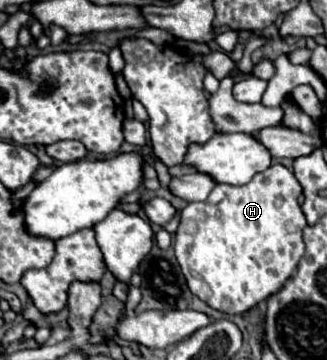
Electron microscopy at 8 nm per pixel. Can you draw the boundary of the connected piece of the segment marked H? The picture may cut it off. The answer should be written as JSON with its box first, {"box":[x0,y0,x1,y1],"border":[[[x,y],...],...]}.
{"box":[174,165,306,315],"border":[[[272,165],[270,169],[258,173],[248,185],[216,185],[206,201],[188,203],[182,209],[174,251],[190,291],[212,309],[228,315],[246,313],[260,301],[278,293],[278,289],[282,289],[282,285],[292,277],[304,253],[302,229],[306,217],[298,203],[300,193],[302,187],[294,173],[282,165]]]}

